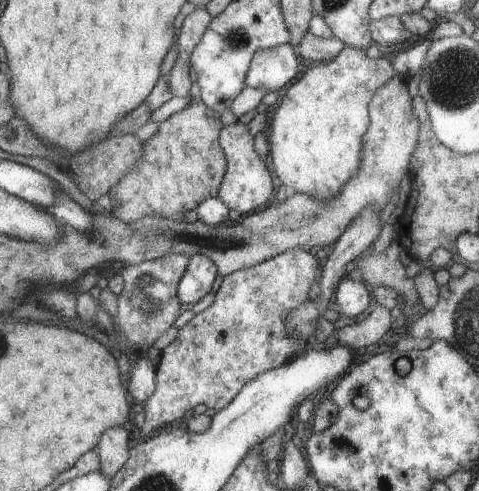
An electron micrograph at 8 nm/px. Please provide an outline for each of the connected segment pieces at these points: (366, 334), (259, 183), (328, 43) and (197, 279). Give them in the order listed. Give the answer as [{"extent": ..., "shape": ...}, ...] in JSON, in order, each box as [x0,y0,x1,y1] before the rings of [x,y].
[{"extent":[338,305,393,348],"shape":[[[377,305],[363,321],[341,328],[338,344],[352,348],[368,348],[370,344],[376,344],[384,334],[388,334],[393,321],[390,311]]]},{"extent":[218,123,274,214],"shape":[[[232,123],[224,126],[223,130],[220,131],[220,144],[227,157],[227,174],[223,180],[218,198],[229,209],[234,208],[241,214],[257,213],[272,198],[274,182],[270,178],[266,162],[260,158],[260,154],[256,156],[256,152],[254,152],[254,142],[252,142],[252,133],[249,131],[249,126],[243,123]]]},{"extent":[296,30,345,64],"shape":[[[309,30],[304,38],[296,45],[297,51],[310,64],[317,64],[335,59],[345,47],[336,37],[320,38]]]},{"extent":[178,255,216,307],"shape":[[[192,255],[191,262],[178,286],[178,296],[182,304],[189,307],[202,300],[216,280],[216,263],[204,255]]]}]

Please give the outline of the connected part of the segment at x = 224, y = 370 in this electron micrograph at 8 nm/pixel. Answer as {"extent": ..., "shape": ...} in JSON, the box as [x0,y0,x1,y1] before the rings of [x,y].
{"extent":[137,249,320,436],"shape":[[[288,249],[263,263],[250,268],[234,271],[226,275],[215,294],[214,303],[206,310],[198,313],[192,320],[179,328],[178,336],[166,348],[162,349],[163,357],[155,369],[156,390],[137,410],[144,410],[145,422],[140,427],[142,436],[151,435],[151,430],[158,430],[164,424],[172,424],[180,420],[188,410],[204,404],[207,408],[219,411],[232,402],[239,392],[266,371],[282,367],[294,360],[299,344],[289,335],[287,319],[291,311],[308,301],[310,286],[320,276],[320,262],[306,250]]]}

